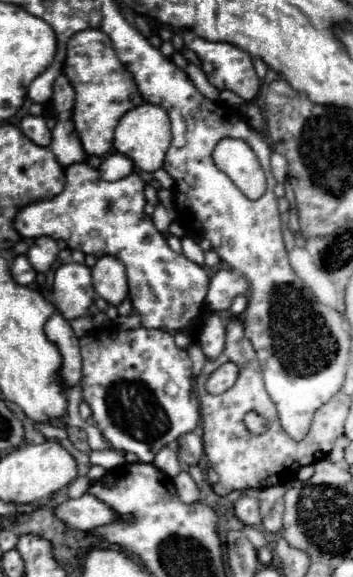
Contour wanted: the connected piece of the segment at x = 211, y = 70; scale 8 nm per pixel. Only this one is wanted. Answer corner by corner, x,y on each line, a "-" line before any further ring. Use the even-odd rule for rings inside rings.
183,30
183,40
185,40
185,46
191,48
203,62
203,72
207,74
209,82
223,90
231,90
235,92
237,96
241,96
243,100
253,100
257,90
259,90
259,78
255,74
255,68
253,68
253,62
251,62
251,56
247,52
243,52
241,48
235,48
233,44
227,44
227,42
209,42
209,40
203,40
199,38
197,34
193,34
191,30

